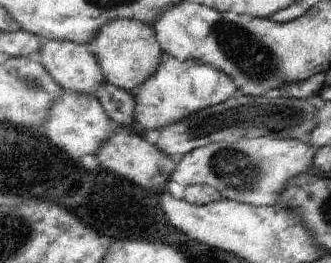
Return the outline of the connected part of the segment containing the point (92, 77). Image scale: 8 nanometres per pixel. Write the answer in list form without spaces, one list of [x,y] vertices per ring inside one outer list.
[[[42,40],[38,62],[61,88],[94,95],[104,83],[102,69],[87,44]]]

